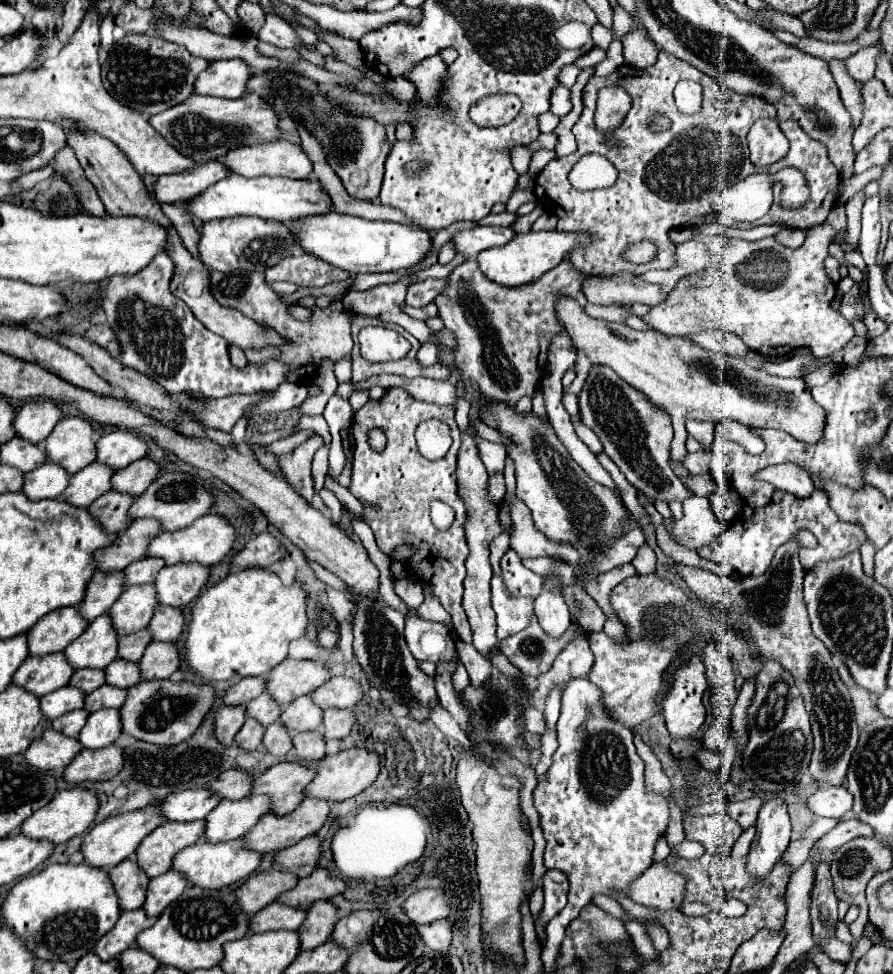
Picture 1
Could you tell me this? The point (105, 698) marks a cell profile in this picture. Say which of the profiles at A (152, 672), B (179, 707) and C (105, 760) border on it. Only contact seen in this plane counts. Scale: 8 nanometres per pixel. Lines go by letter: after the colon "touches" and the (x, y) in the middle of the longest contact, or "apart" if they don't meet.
A: apart
B: touches (124, 700)
C: apart

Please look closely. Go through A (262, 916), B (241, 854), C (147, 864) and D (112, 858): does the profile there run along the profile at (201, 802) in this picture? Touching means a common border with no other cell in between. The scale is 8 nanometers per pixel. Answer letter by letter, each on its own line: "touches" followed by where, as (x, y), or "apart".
A: apart
B: apart
C: touches (184, 821)
D: touches (159, 813)

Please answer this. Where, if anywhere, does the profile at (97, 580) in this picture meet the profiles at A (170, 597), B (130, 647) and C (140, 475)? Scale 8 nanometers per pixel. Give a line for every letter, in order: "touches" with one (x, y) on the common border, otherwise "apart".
A: apart
B: apart
C: apart

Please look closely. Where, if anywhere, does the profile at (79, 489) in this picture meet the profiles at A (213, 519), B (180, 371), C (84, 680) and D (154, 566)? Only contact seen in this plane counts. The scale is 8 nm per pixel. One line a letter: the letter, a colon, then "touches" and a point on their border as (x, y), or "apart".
A: apart
B: apart
C: apart
D: apart

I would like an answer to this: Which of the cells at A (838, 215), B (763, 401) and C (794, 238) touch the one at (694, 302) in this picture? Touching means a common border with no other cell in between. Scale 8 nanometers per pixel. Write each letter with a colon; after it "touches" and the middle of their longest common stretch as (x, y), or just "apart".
A: touches (831, 226)
B: touches (666, 334)
C: touches (788, 246)

